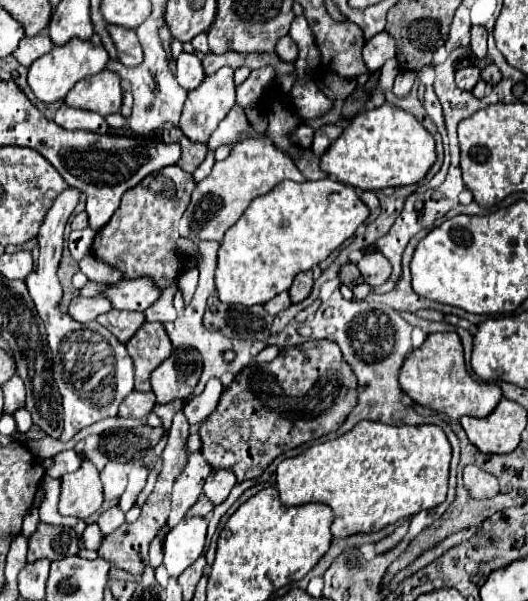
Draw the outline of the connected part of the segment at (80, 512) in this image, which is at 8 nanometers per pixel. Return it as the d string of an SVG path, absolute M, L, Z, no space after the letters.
M83 456L83 464L77 472L65 474L61 484L59 512L61 516L89 518L103 504L103 488L99 480L99 470Z

